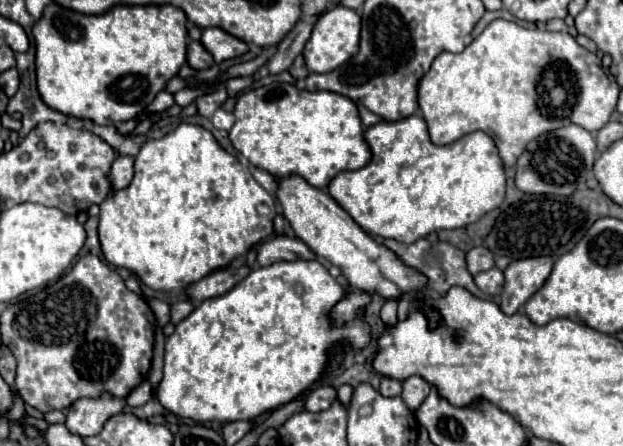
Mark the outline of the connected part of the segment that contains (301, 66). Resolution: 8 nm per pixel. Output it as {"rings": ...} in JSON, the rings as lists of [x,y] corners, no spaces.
{"rings":[[[298,56],[294,62],[292,62],[292,66],[288,68],[288,72],[296,78],[296,80],[302,80],[302,78],[306,78],[310,72],[308,72],[308,68],[306,68],[306,64],[304,64],[304,58],[302,56]]]}

